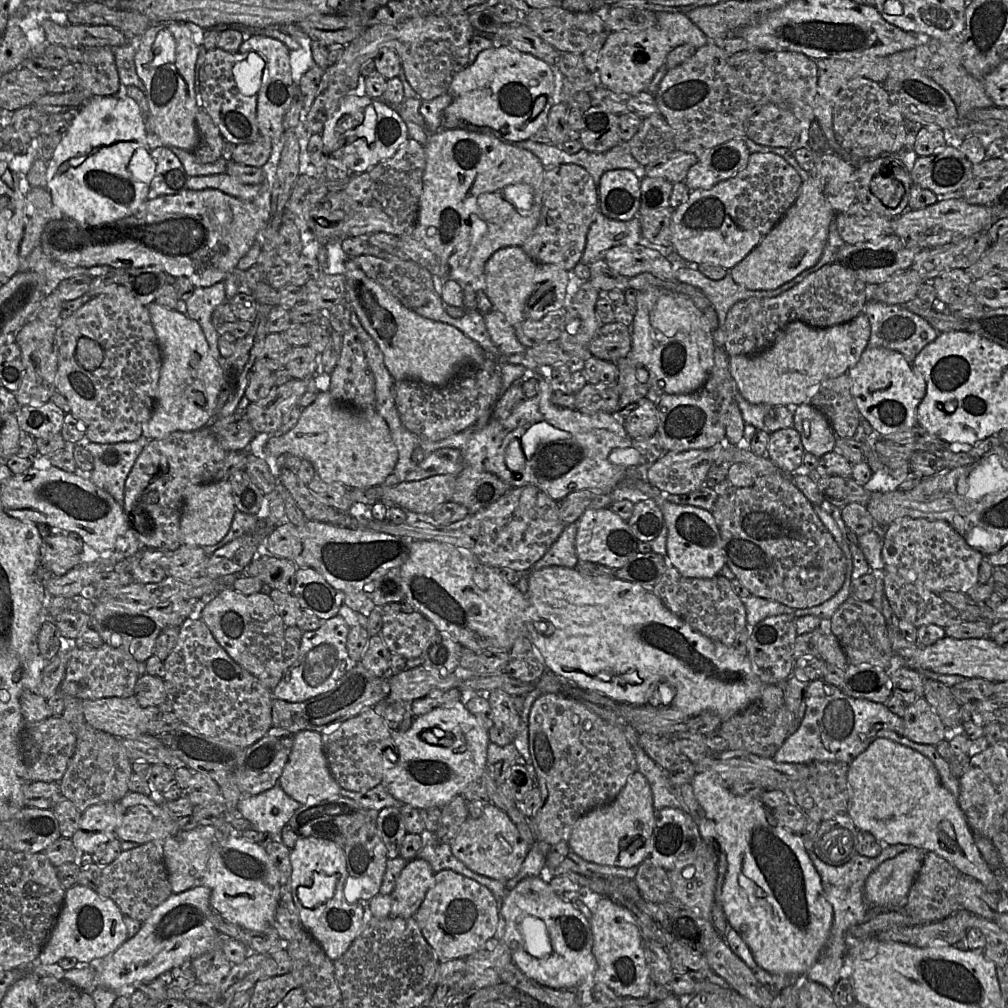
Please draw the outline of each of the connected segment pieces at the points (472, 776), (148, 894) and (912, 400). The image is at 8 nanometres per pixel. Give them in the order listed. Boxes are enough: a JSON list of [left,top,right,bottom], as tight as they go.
[[381,701,488,809],[76,843,172,922],[847,347,927,435]]

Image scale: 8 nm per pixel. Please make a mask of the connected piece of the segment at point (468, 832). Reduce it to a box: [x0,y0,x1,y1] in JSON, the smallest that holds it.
[450,804,530,882]

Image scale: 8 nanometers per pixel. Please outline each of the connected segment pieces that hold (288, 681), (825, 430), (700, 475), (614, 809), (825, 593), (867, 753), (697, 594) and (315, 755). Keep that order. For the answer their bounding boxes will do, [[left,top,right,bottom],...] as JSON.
[[273,614,358,703],[793,404,837,458],[645,449,715,494],[567,770,655,868],[711,472,846,609],[847,738,999,894],[651,565,747,646],[278,730,341,805]]

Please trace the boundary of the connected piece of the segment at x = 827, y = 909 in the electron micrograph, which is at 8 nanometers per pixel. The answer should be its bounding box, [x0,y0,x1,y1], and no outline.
[690,773,833,975]

